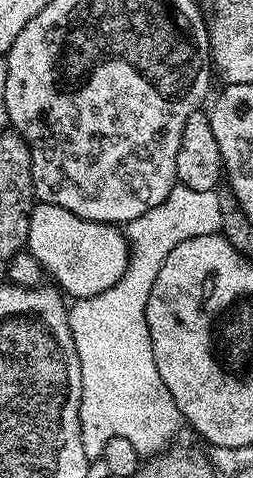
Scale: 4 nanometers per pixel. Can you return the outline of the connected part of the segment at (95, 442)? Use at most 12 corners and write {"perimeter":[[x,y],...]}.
{"perimeter":[[174,189],[124,226],[116,286],[69,305],[84,454],[140,456],[184,421],[152,358],[164,258],[222,231],[217,191]]}

